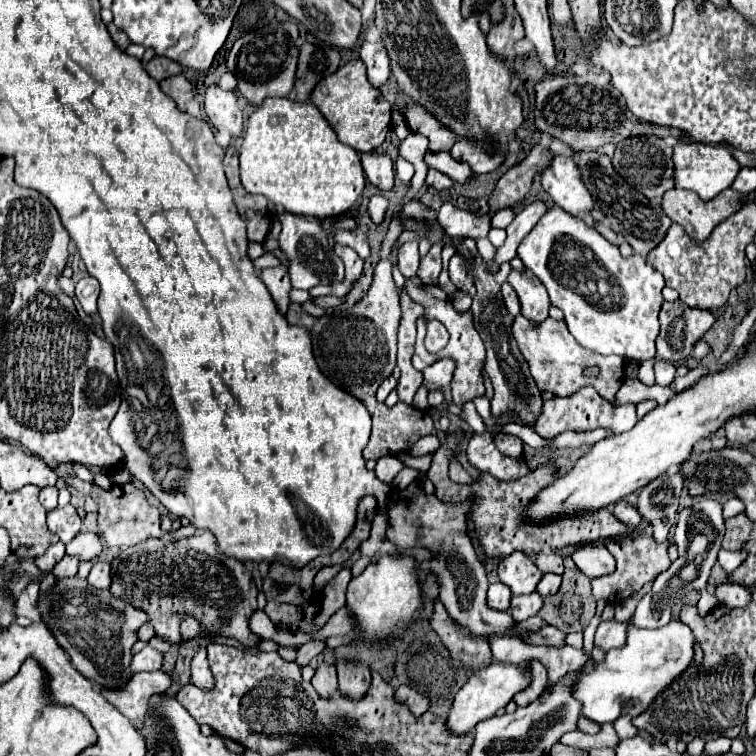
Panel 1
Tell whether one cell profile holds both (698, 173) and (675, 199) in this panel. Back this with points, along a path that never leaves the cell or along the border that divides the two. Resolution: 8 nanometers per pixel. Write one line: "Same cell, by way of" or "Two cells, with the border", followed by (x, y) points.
Two cells, with the border (675, 187), (697, 192), (704, 202), (717, 198), (722, 192), (732, 187)

